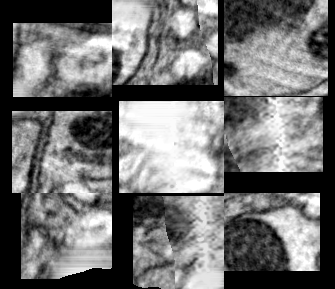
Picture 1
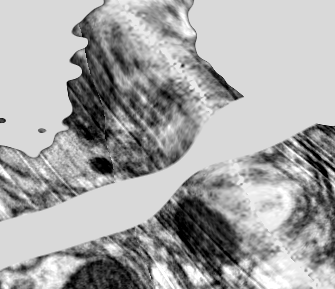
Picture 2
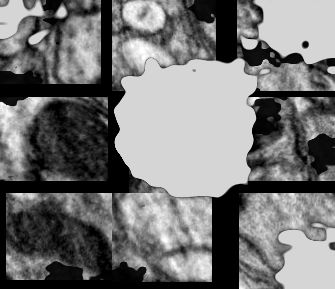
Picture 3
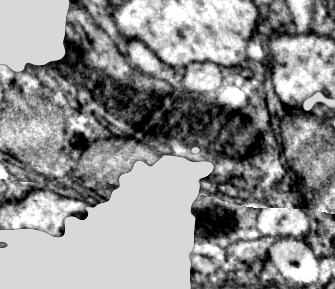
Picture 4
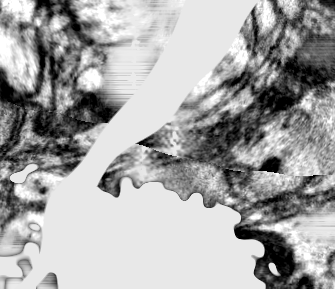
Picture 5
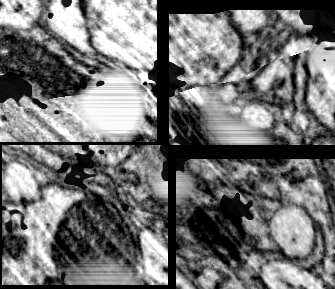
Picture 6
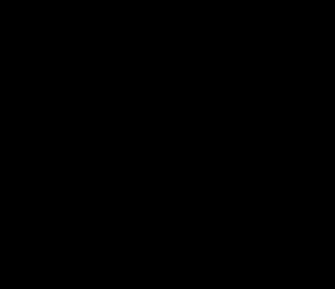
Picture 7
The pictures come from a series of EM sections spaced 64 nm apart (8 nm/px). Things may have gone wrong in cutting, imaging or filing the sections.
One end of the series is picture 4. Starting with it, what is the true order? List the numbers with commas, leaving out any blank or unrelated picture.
4, 5, 3, 6, 1, 2

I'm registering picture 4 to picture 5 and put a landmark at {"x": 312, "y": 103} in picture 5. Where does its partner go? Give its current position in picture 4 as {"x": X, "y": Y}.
{"x": 56, "y": 90}

